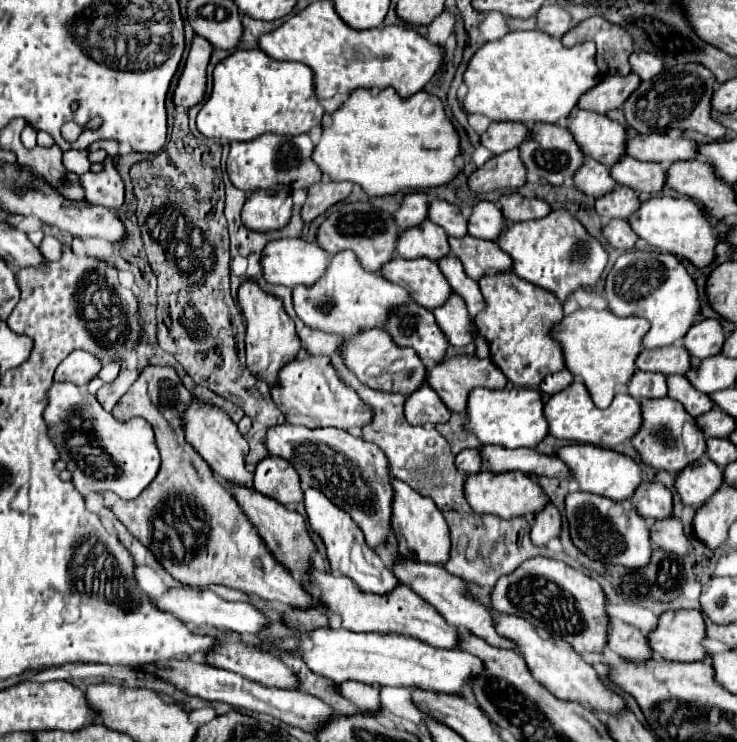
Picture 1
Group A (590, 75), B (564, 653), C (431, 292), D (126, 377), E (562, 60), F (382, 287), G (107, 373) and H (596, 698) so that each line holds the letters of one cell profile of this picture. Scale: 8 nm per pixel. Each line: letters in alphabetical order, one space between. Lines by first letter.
A E
B H
C
D
F
G

